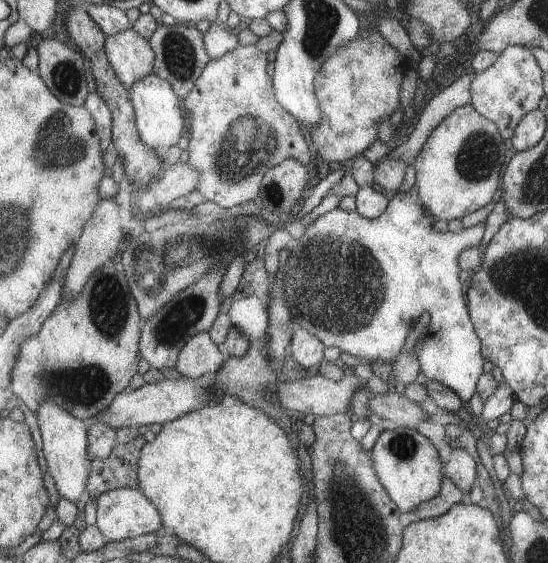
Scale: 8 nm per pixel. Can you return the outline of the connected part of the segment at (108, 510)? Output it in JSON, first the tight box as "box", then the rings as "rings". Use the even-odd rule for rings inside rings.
{"box":[96,488,162,541],"rings":[[[115,488],[111,492],[101,494],[96,504],[96,525],[108,541],[120,541],[142,534],[159,533],[162,528],[162,518],[159,516],[158,509],[150,500],[147,500],[146,496],[143,496],[139,488]]]}

